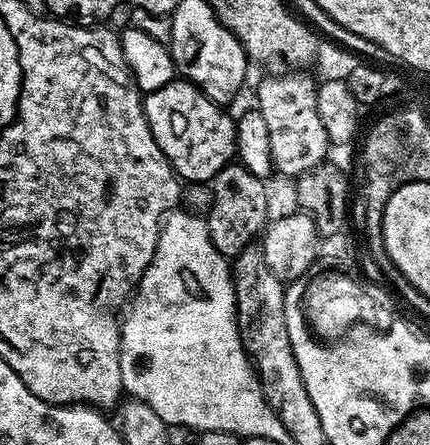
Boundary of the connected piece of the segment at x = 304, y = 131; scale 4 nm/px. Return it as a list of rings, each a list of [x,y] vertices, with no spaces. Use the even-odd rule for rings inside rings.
[[[291,71],[266,76],[266,81],[257,89],[256,108],[267,125],[271,151],[269,160],[272,168],[277,168],[285,177],[296,179],[308,169],[326,160],[325,152],[331,149],[327,139],[327,131],[323,131],[323,123],[317,111],[317,87],[305,85],[305,81],[295,81],[295,71],[291,79]]]

